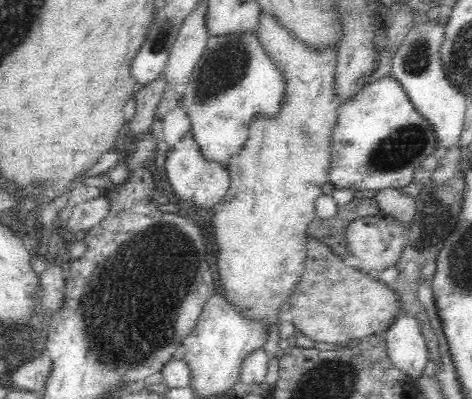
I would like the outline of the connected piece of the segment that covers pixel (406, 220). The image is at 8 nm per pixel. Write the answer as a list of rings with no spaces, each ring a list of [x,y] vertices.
[[[387,187],[374,191],[372,199],[377,203],[379,211],[395,215],[408,228],[416,211],[416,198],[401,189]]]

